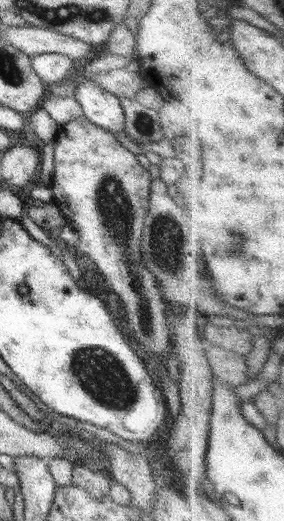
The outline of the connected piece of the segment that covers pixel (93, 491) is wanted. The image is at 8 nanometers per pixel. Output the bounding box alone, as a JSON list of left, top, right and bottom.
[60,461,113,501]

